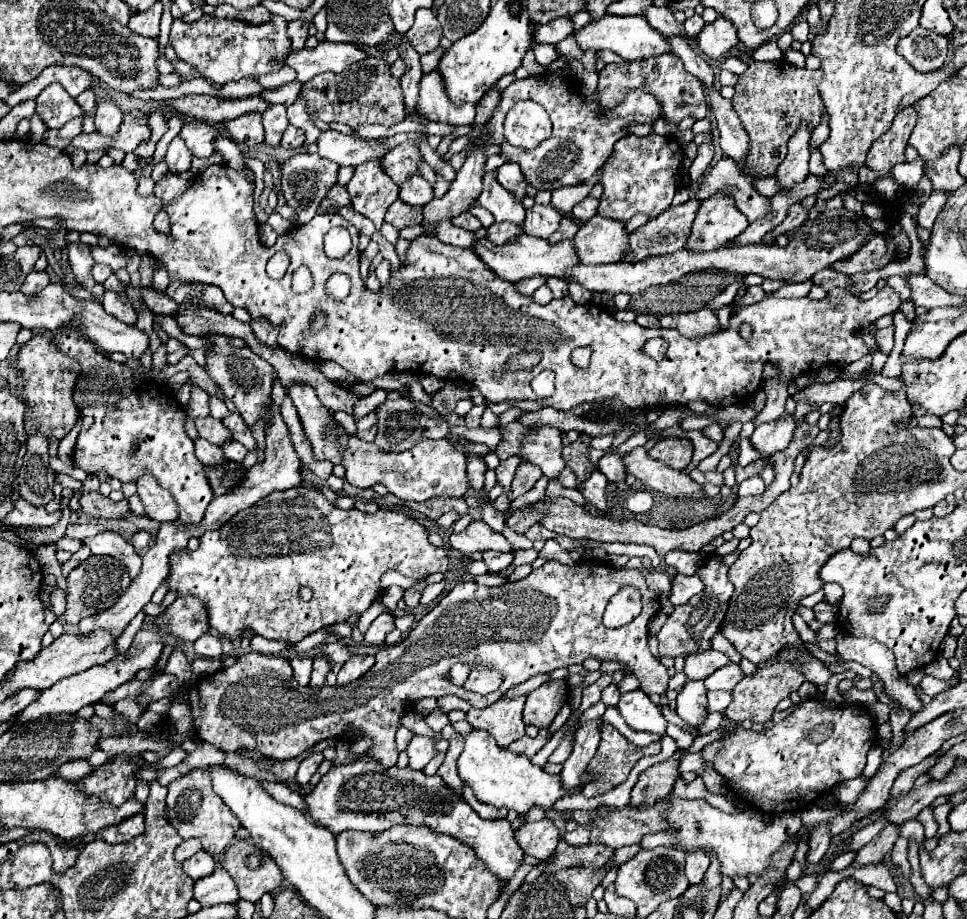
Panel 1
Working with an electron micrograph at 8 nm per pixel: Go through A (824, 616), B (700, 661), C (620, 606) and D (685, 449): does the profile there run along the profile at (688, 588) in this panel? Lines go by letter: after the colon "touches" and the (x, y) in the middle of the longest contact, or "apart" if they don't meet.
A: apart
B: apart
C: apart
D: apart

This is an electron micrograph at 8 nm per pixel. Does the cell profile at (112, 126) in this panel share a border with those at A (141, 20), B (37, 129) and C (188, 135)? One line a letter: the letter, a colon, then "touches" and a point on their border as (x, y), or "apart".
A: apart
B: apart
C: apart

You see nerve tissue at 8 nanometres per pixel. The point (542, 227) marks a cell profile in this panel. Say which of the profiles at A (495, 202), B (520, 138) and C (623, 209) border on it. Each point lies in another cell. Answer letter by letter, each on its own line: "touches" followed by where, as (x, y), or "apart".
A: touches (524, 216)
B: apart
C: apart

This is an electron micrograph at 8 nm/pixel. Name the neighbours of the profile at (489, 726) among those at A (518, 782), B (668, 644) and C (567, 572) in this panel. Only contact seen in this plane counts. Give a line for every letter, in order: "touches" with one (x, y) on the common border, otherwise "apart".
A: touches (490, 735)
B: apart
C: touches (489, 705)

